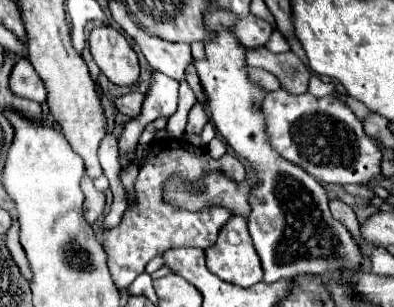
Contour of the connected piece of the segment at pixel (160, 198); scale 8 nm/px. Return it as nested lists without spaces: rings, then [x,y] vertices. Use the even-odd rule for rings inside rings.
[[[156,139],[152,141],[152,151],[148,153],[148,159],[140,165],[138,179],[134,183],[134,205],[130,205],[118,227],[104,231],[104,249],[108,251],[108,267],[112,271],[112,277],[116,279],[116,285],[120,289],[128,289],[132,281],[144,273],[144,267],[150,259],[156,255],[166,253],[168,249],[176,247],[198,247],[206,249],[216,243],[218,231],[226,225],[226,221],[232,217],[232,213],[226,207],[220,205],[208,205],[200,211],[188,211],[174,207],[164,199],[166,183],[172,177],[182,179],[182,185],[190,193],[202,191],[202,179],[208,175],[208,171],[222,171],[228,179],[240,183],[246,179],[246,169],[234,155],[224,155],[222,159],[214,161],[204,147],[194,147],[186,143],[184,139]]]

